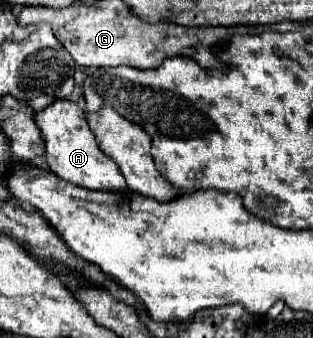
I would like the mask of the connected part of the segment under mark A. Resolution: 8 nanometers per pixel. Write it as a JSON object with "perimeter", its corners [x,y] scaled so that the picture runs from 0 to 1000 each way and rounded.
{"perimeter":[[[185,296],[109,337],[121,385],[147,426],[153,497],[198,533],[281,562],[409,562],[377,491],[319,450],[300,396],[275,367],[268,325],[224,296]]]}

